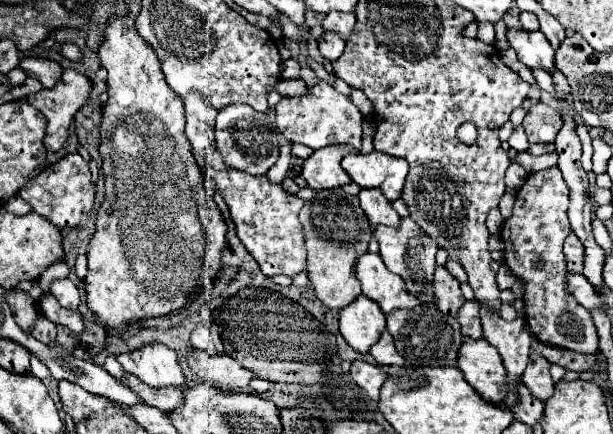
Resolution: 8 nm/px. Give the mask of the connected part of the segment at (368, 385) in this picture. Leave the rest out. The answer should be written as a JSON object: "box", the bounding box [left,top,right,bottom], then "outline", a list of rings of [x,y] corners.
{"box":[351,361,387,401],"outline":[[[353,361],[351,377],[373,401],[377,401],[379,391],[383,387],[385,379],[387,379],[387,373],[377,365],[371,365],[371,363],[365,363],[365,361]]]}

